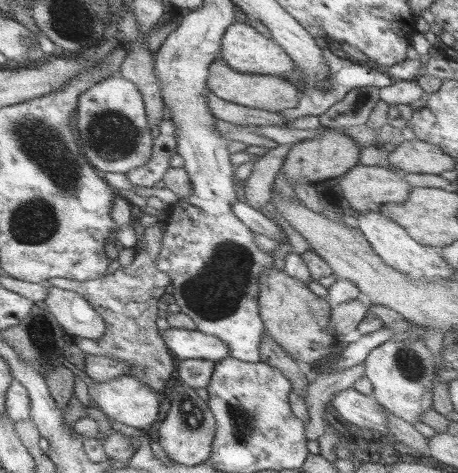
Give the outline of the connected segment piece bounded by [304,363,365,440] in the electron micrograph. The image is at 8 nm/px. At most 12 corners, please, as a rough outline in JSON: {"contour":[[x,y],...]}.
{"contour":[[365,364],[310,379],[304,435],[318,440],[328,428],[326,404],[365,376]]}

